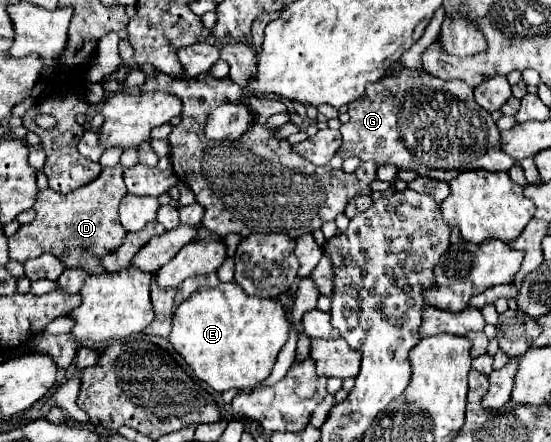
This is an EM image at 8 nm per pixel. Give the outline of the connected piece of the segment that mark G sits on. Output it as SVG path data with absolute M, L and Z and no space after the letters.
M403 70L399 76L385 76L379 80L379 84L367 86L365 96L349 104L349 116L351 120L339 128L343 136L337 152L339 158L357 156L361 160L373 160L379 166L393 164L397 168L409 168L421 176L445 182L453 180L465 170L485 168L491 172L501 172L515 164L515 160L511 160L511 156L507 156L499 144L501 132L495 120L475 102L471 86L463 84L461 80L443 82L421 70Z

